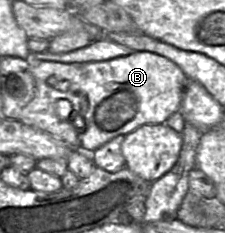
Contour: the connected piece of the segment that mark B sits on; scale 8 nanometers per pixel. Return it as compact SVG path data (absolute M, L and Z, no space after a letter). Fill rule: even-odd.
M148 51L105 61L31 61L35 92L18 120L91 155L111 139L144 124L161 124L180 110L188 77L171 60Z

